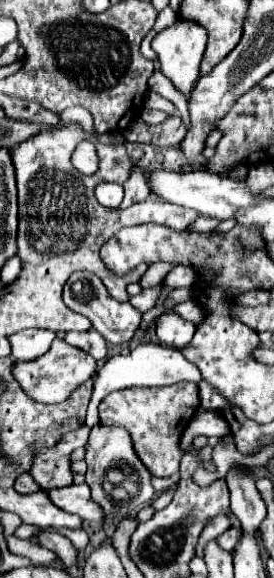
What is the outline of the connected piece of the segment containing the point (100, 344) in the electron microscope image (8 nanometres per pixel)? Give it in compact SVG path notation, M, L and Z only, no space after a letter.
M89 329L89 331L83 331L83 333L71 331L71 333L65 335L65 341L73 347L79 347L79 349L91 353L97 361L107 359L107 341L95 329Z

